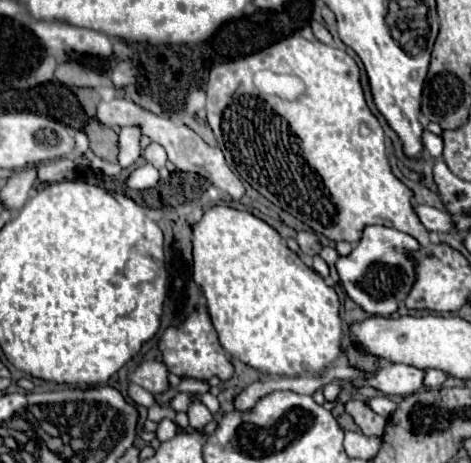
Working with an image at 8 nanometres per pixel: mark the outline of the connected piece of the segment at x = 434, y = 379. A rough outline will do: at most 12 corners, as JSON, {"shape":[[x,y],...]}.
{"shape":[[427,369],[423,385],[429,389],[439,387],[445,381],[445,373]]}

